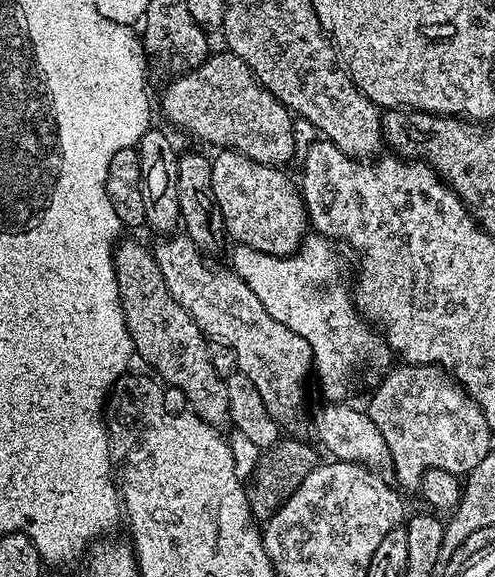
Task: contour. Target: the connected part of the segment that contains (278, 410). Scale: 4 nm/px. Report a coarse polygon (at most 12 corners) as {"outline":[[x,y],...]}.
{"outline":[[186,235],[153,252],[173,299],[272,419],[293,424],[309,343]]}

